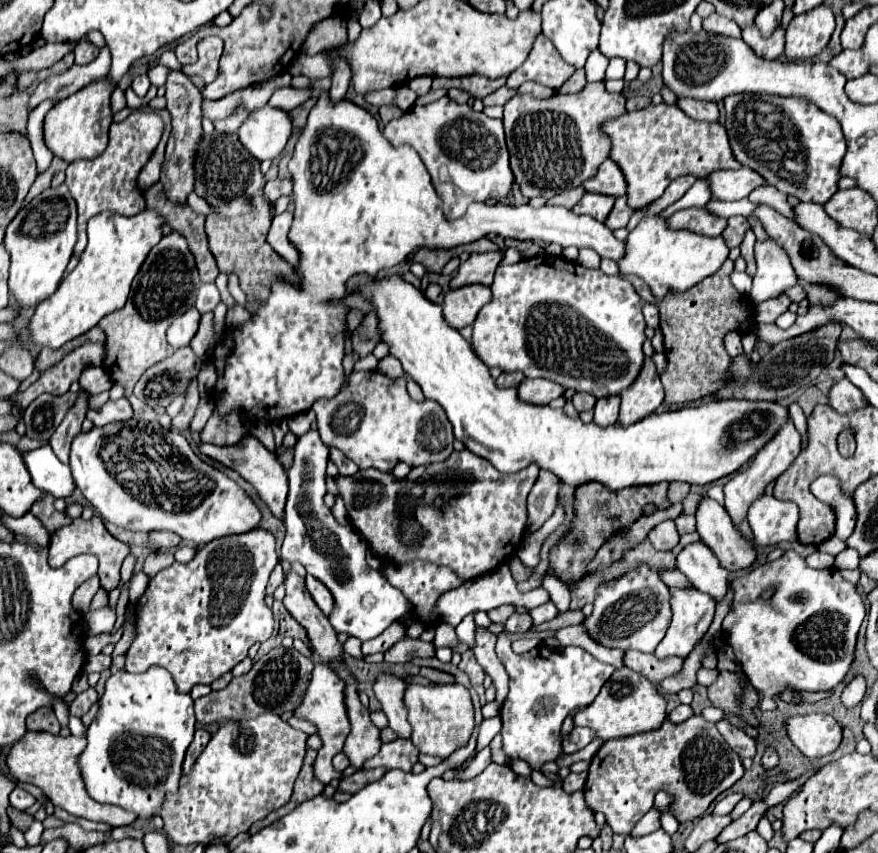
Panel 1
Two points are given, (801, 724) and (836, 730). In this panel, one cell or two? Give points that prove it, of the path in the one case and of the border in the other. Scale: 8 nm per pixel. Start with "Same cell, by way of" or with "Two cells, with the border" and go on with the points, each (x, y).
Same cell, by way of (833, 733)

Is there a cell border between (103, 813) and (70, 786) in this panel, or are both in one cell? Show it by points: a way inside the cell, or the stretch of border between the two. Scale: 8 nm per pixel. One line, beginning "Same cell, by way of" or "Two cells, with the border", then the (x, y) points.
Same cell, by way of (85, 799)

